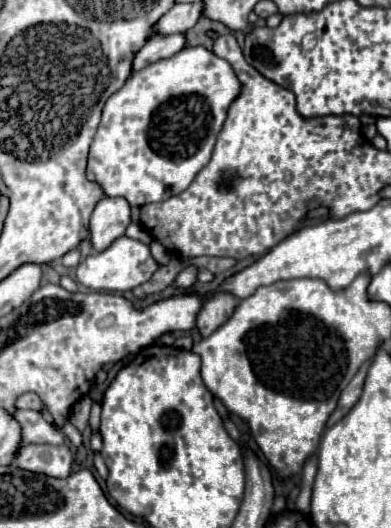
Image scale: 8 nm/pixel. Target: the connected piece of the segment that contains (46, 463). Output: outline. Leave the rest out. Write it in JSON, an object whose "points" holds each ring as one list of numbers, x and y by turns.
{"points":[[25,445,19,453,17,465,33,473,67,477,71,473,73,455,67,445]]}

